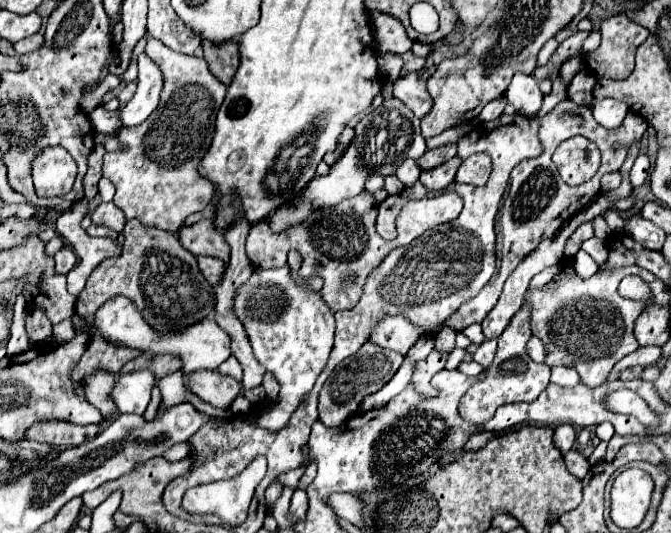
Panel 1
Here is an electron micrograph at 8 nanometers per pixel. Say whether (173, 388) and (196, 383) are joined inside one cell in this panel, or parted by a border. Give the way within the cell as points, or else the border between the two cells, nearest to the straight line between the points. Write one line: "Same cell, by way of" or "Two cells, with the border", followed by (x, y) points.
Two cells, with the border (185, 375), (183, 379), (184, 384), (191, 393), (194, 393), (197, 397), (200, 397), (203, 401), (210, 403), (216, 408), (229, 410)

